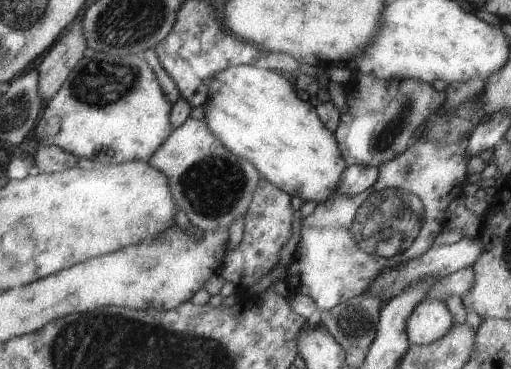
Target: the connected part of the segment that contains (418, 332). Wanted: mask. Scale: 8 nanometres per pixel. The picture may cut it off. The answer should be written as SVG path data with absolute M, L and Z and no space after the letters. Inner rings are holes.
M439 299L421 301L408 318L406 333L411 344L428 345L442 339L453 326L453 315Z

